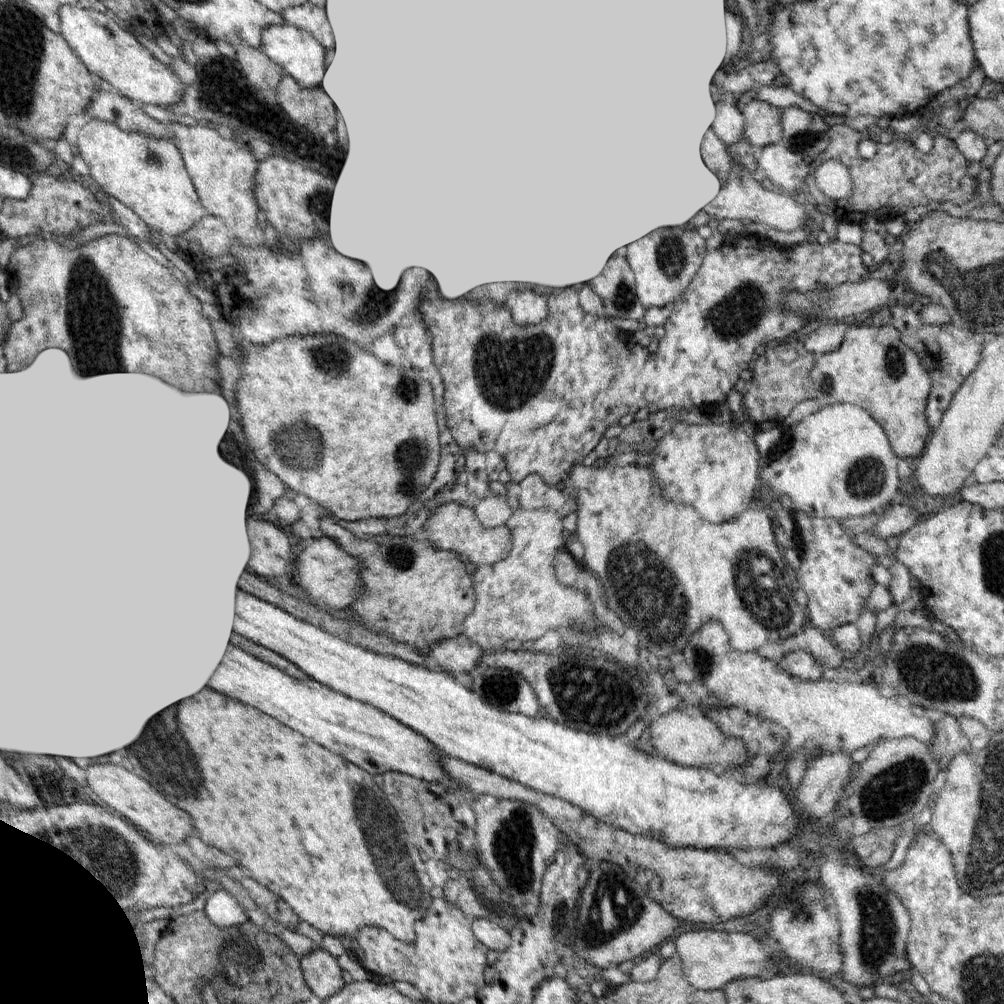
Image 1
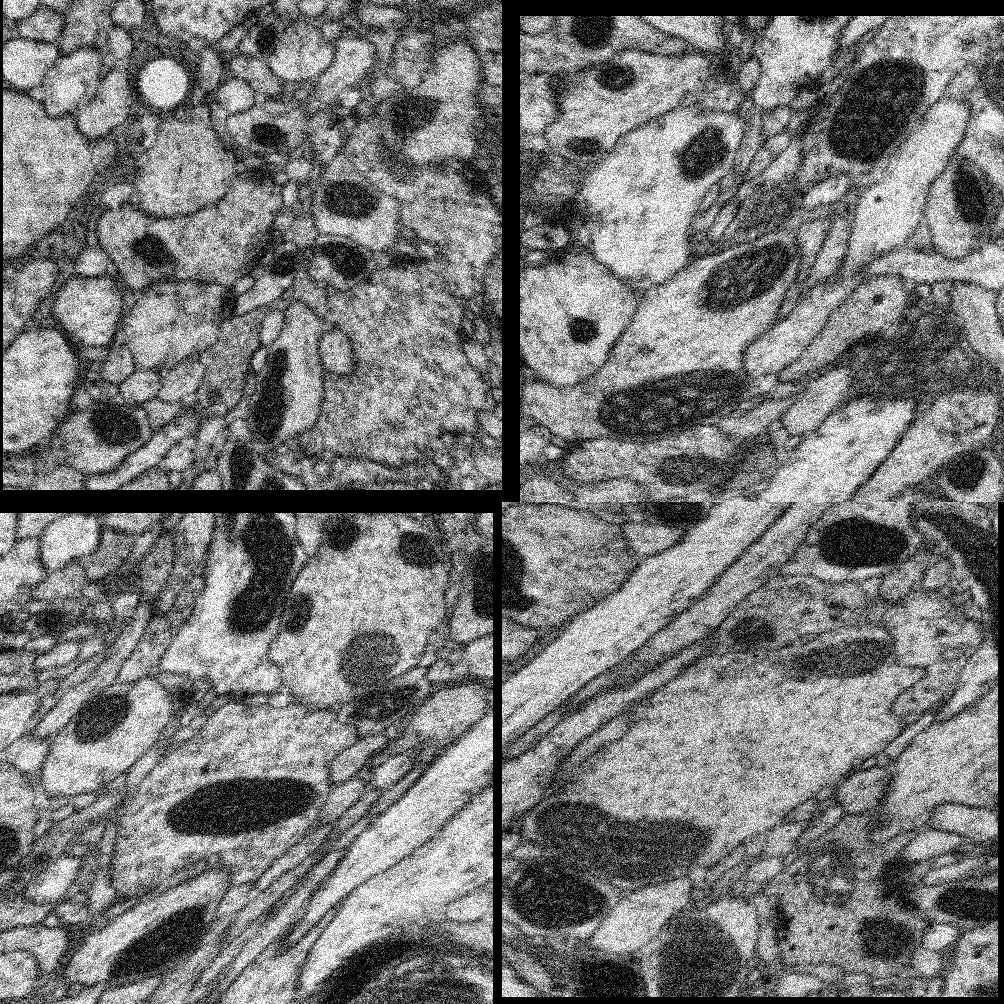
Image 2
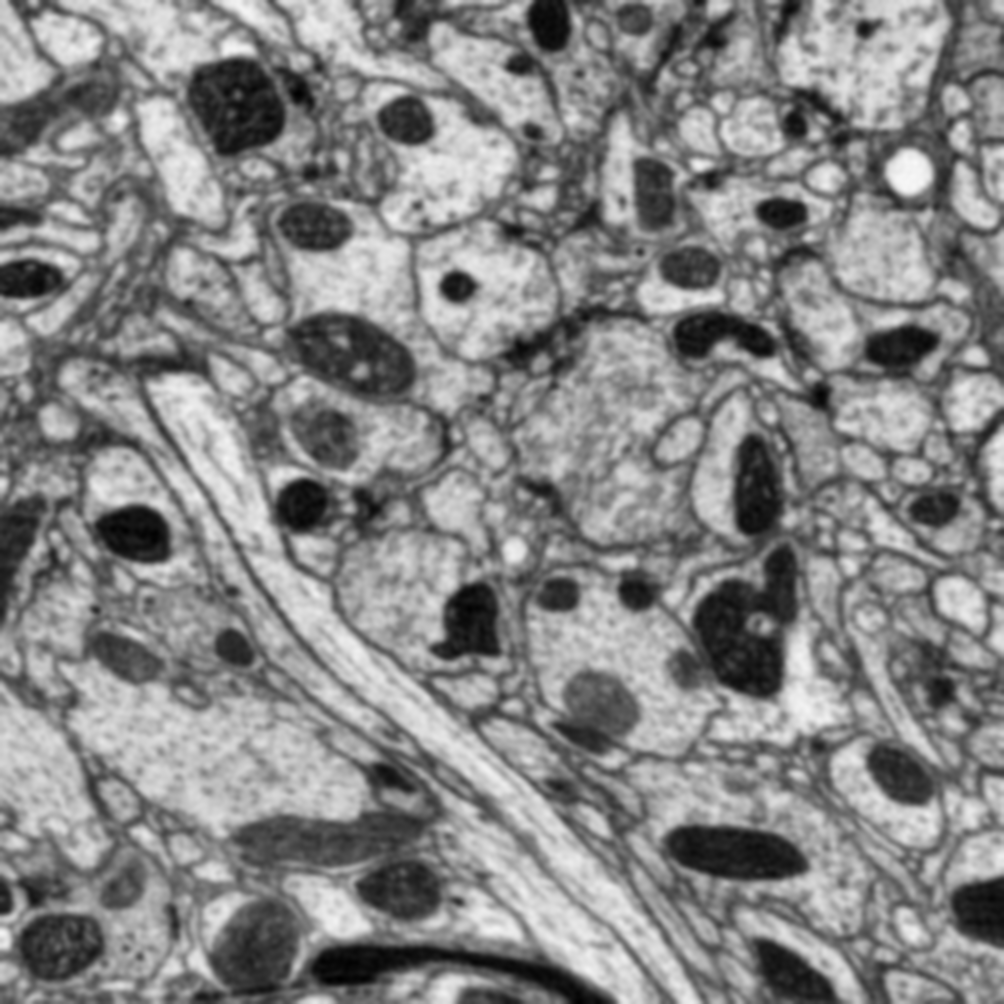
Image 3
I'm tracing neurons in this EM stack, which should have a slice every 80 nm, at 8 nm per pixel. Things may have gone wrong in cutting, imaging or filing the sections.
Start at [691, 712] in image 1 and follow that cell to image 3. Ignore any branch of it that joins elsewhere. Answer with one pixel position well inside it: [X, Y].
[233, 379]

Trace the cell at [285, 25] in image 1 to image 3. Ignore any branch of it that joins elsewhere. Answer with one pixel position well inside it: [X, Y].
[955, 597]

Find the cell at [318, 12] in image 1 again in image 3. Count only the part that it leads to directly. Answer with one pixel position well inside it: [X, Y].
[996, 575]

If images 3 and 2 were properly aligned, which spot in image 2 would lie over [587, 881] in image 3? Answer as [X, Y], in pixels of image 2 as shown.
[385, 845]

